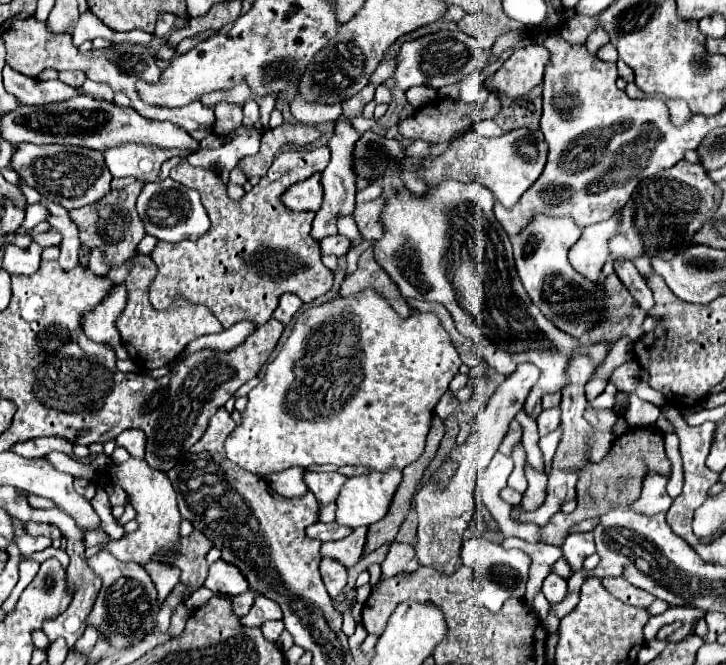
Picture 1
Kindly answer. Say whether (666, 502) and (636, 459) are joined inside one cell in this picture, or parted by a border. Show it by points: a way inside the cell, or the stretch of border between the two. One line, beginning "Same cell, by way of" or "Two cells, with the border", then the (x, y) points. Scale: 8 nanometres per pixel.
Two cells, with the border (628, 506), (639, 498), (643, 475), (647, 469), (656, 471), (658, 474), (669, 479)

